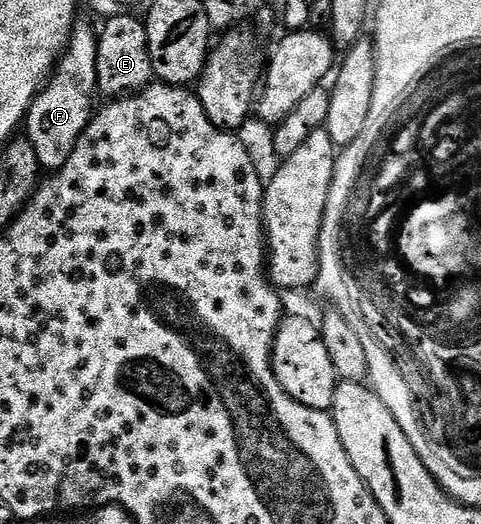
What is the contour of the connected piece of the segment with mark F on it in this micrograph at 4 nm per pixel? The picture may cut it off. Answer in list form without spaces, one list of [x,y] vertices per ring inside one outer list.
[[[83,19],[76,20],[71,40],[60,56],[44,86],[35,94],[25,118],[25,136],[33,143],[37,159],[44,170],[54,171],[67,162],[77,147],[77,139],[91,122],[97,98],[97,53],[99,38],[96,26]]]

